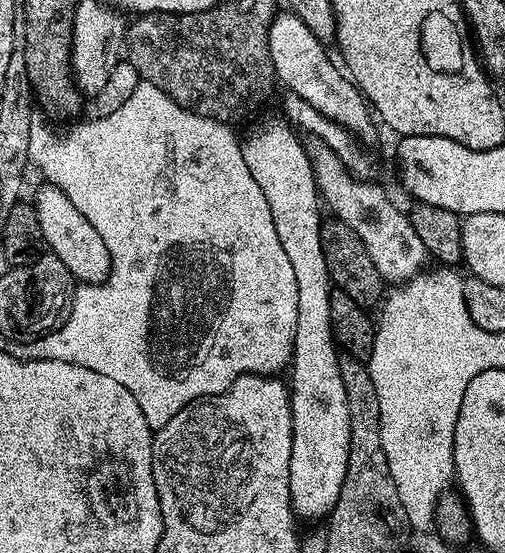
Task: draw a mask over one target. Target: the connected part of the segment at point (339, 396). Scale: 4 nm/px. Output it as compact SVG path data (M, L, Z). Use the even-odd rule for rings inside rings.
M271 118L267 126L259 130L256 138L251 138L245 142L245 157L251 167L251 173L263 182L263 191L269 200L269 212L273 212L273 220L277 228L277 240L281 240L281 248L285 256L289 258L289 264L293 267L293 277L297 280L297 332L295 333L295 347L291 353L291 365L289 367L289 393L291 396L291 451L289 452L289 496L291 497L291 507L295 510L296 519L320 518L326 519L331 513L331 509L337 504L337 496L341 496L341 484L345 484L345 472L349 468L349 399L345 397L345 380L341 380L341 364L339 363L341 351L335 341L335 333L331 327L331 317L329 316L329 300L333 283L329 276L329 268L325 260L325 252L321 248L321 217L319 218L319 206L321 210L321 199L319 191L315 189L315 173L311 167L308 147L299 143L300 135L286 121ZM267 178L288 178L291 182L300 182L303 186L290 186L287 182L269 182Z

